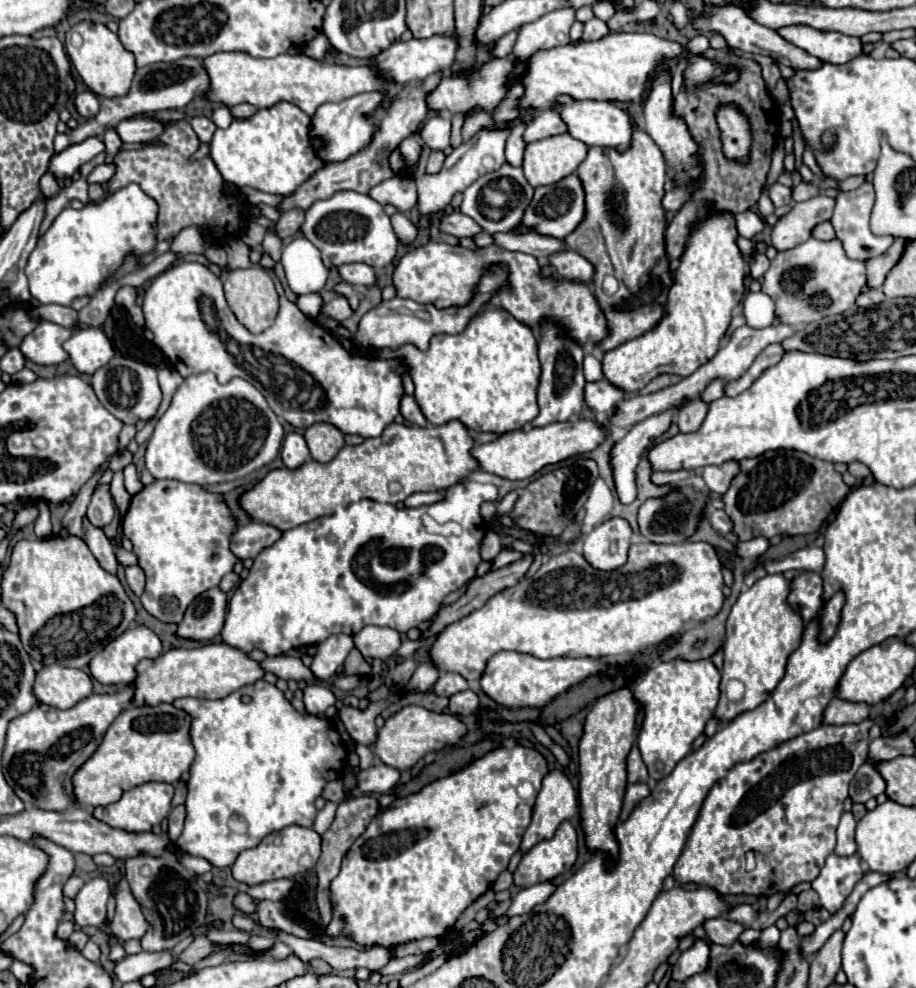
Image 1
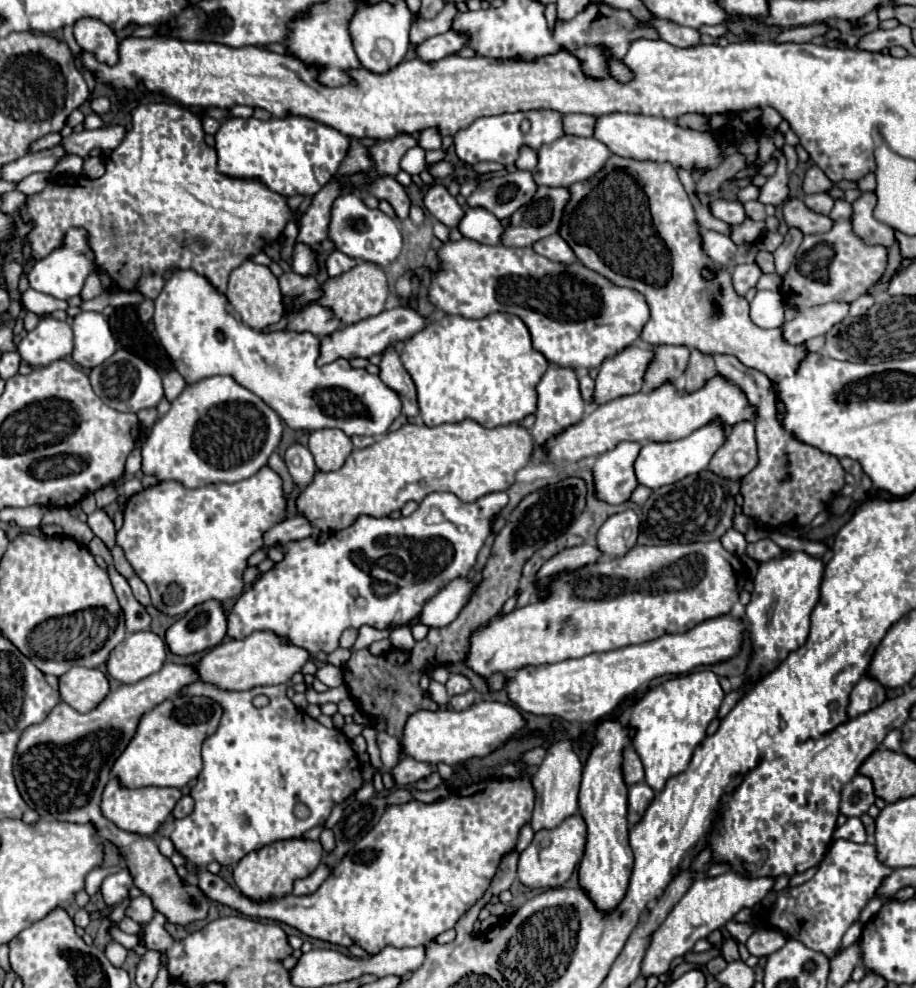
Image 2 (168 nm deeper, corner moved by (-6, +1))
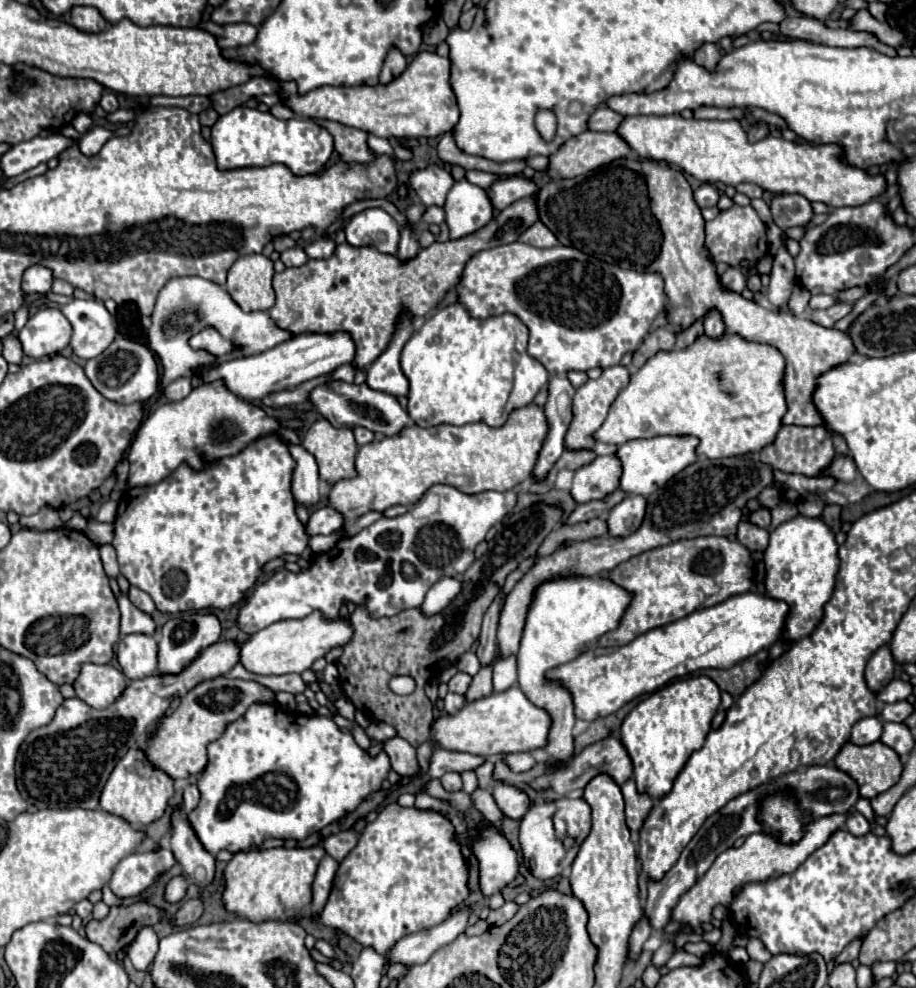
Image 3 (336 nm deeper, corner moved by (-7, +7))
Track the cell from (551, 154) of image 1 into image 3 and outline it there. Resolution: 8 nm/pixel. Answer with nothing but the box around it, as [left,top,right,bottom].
[549,131,631,177]

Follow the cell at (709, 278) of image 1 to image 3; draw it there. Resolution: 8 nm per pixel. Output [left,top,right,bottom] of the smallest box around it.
[565,365,629,451]

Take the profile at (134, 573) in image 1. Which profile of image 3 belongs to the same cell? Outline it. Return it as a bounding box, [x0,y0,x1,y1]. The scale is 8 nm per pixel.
[129,587,155,615]

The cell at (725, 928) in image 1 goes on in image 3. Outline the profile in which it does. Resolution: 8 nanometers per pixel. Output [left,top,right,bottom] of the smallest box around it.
[747,939,771,963]

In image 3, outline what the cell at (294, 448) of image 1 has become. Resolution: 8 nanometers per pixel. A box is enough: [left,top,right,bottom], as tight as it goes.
[289,445,321,507]

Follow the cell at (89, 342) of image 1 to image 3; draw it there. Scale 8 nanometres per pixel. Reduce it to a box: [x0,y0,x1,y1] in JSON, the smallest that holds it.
[61,299,118,359]

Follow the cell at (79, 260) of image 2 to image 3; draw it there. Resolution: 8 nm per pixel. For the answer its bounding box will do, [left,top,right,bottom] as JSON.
[21,265,53,295]

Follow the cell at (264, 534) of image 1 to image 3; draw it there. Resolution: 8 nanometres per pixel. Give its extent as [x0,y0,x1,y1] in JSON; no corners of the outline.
[307,507,345,535]

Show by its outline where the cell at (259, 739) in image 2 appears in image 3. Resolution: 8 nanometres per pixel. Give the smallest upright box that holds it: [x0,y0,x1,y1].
[189,703,391,855]

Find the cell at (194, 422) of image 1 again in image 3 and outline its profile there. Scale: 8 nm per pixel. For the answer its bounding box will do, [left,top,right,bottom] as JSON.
[127,381,279,485]

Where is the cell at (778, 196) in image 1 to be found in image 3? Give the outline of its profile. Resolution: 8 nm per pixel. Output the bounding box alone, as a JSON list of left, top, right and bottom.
[735,183,763,199]

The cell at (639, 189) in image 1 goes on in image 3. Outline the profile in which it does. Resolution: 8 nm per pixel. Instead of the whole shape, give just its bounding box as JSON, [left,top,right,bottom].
[535,157,855,425]

